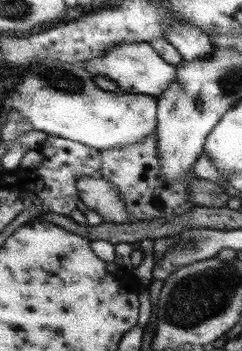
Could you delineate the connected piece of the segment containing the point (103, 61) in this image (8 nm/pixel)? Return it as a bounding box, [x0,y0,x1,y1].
[83,42,176,99]

